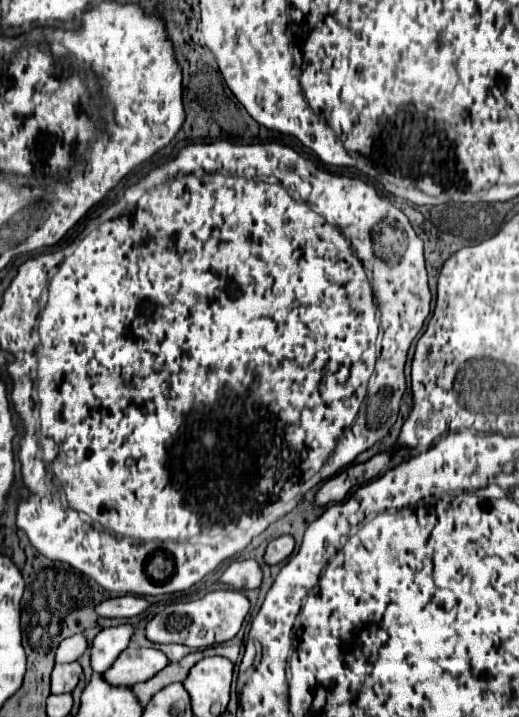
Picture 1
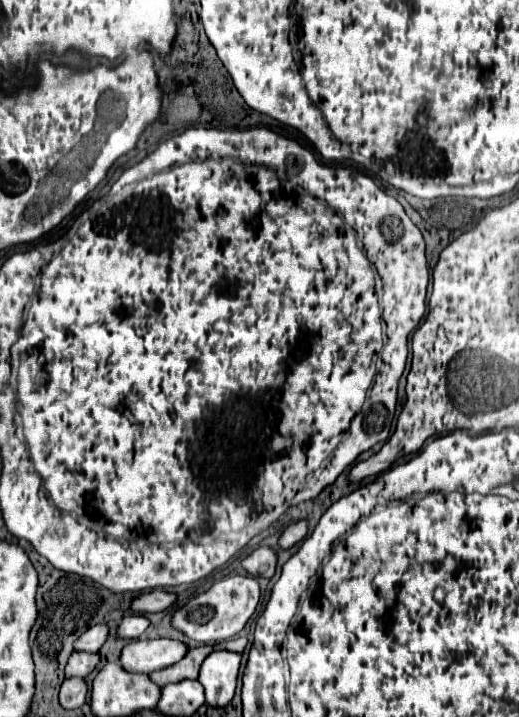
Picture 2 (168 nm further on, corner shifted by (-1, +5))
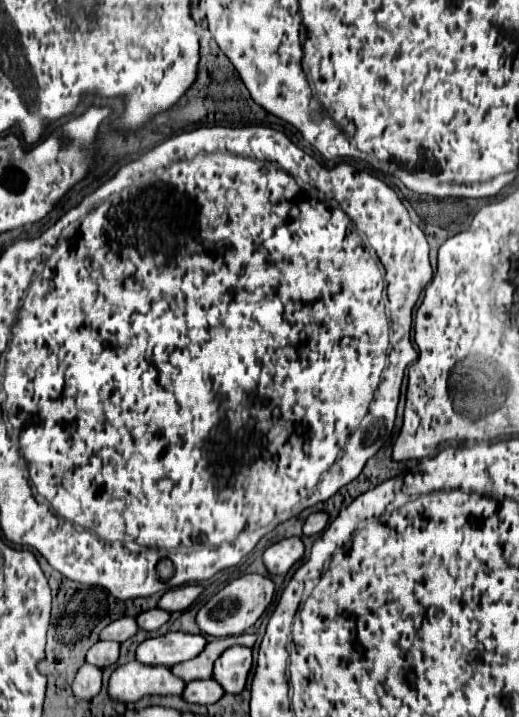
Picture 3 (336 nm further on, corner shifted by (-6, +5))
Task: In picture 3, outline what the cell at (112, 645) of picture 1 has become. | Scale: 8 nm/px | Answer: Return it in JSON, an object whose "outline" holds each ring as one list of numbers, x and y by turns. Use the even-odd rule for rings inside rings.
{"outline":[[150,609,150,611,144,611,136,617,136,623,140,629,144,631,156,631,160,629,166,621,170,619,170,613,168,611,162,611,162,609]]}

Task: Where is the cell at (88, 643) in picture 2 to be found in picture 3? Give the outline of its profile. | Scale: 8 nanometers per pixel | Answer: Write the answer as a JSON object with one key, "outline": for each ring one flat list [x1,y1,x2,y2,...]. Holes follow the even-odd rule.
{"outline":[[122,617,122,619,116,619,102,629,100,641,118,641,118,643,122,643,122,641,130,639,136,631,138,631,138,625,136,625,134,617]]}

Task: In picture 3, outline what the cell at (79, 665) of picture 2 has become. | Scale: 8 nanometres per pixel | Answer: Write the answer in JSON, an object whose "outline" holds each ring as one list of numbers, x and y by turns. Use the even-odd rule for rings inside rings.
{"outline":[[98,641,98,643,92,645,90,651,86,653,86,663,104,669,104,667,108,667,108,665,112,665,112,663,118,661,118,653,120,653,120,643]]}

